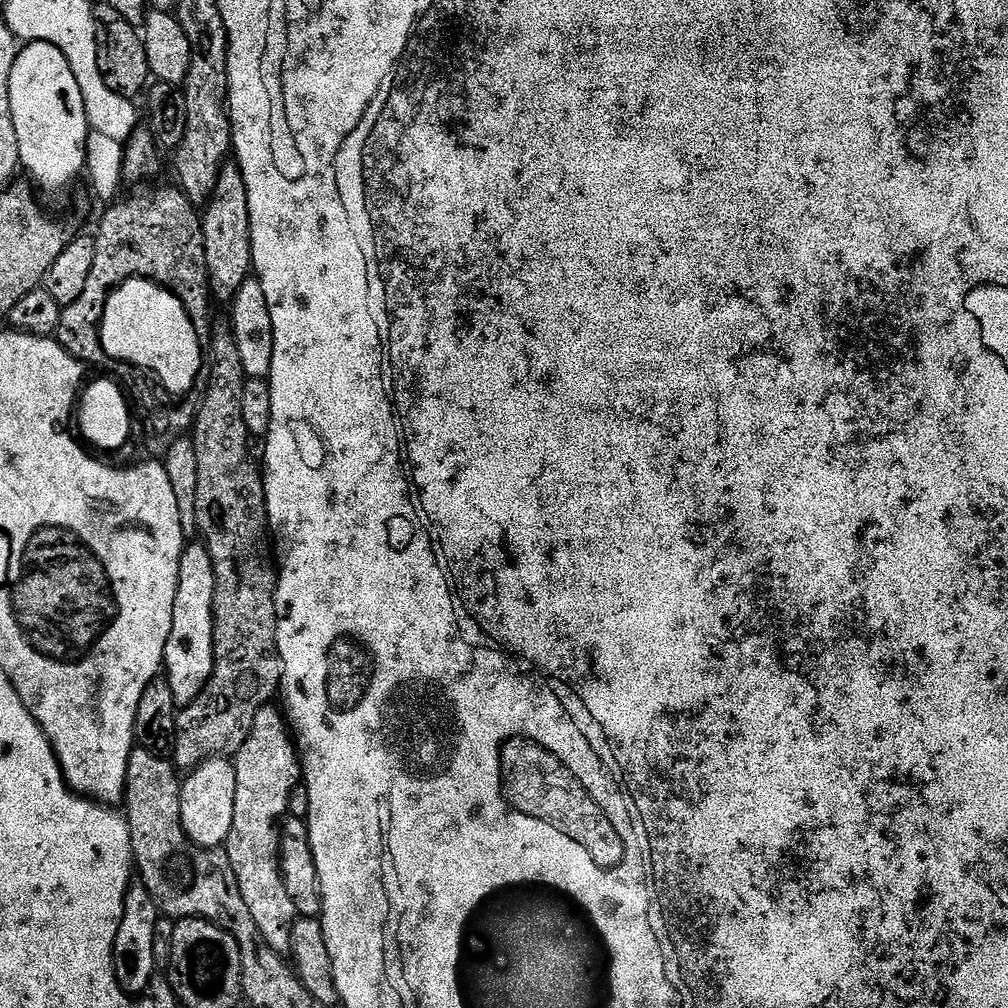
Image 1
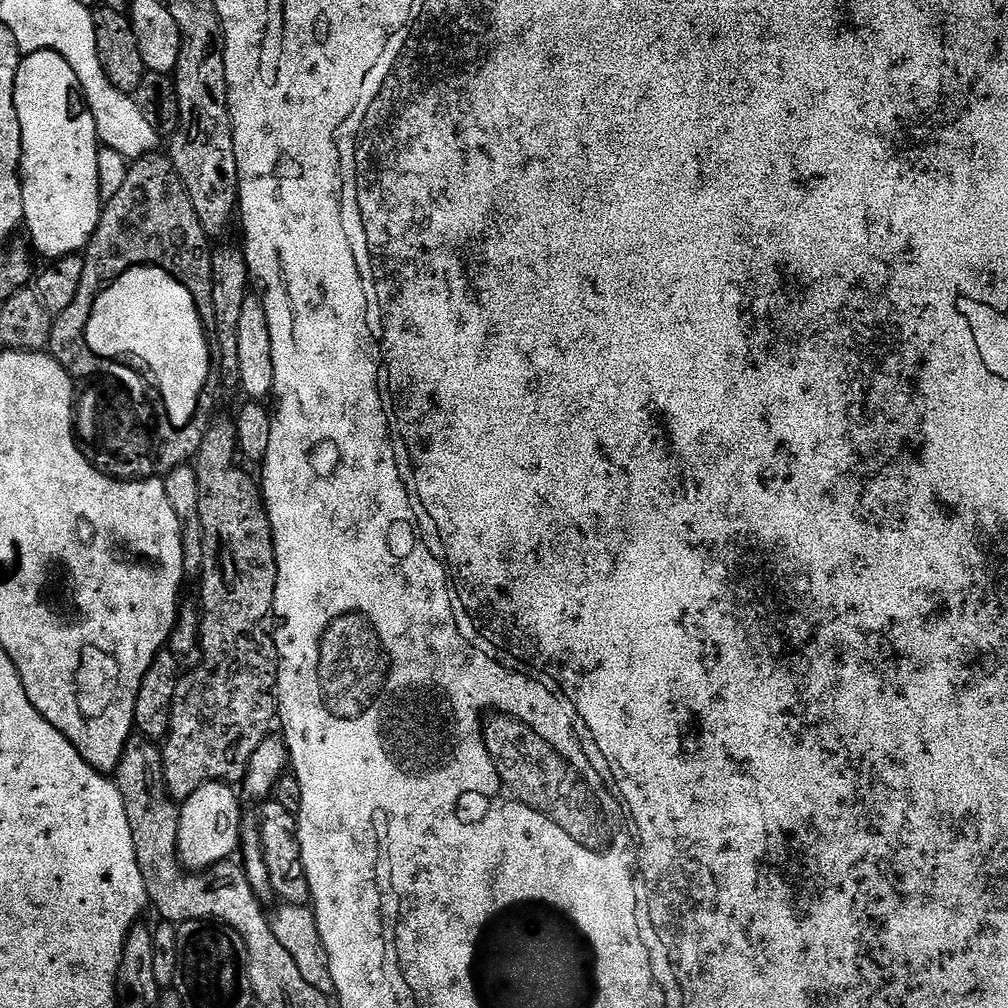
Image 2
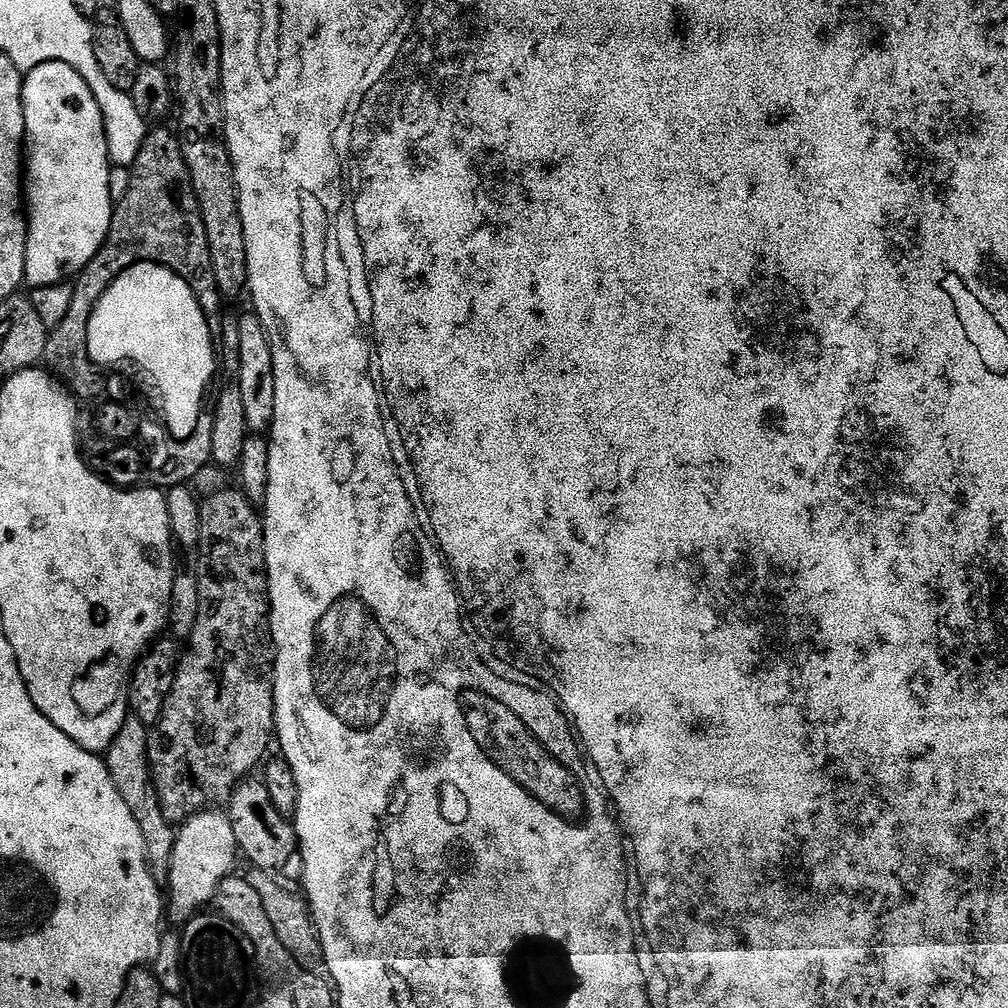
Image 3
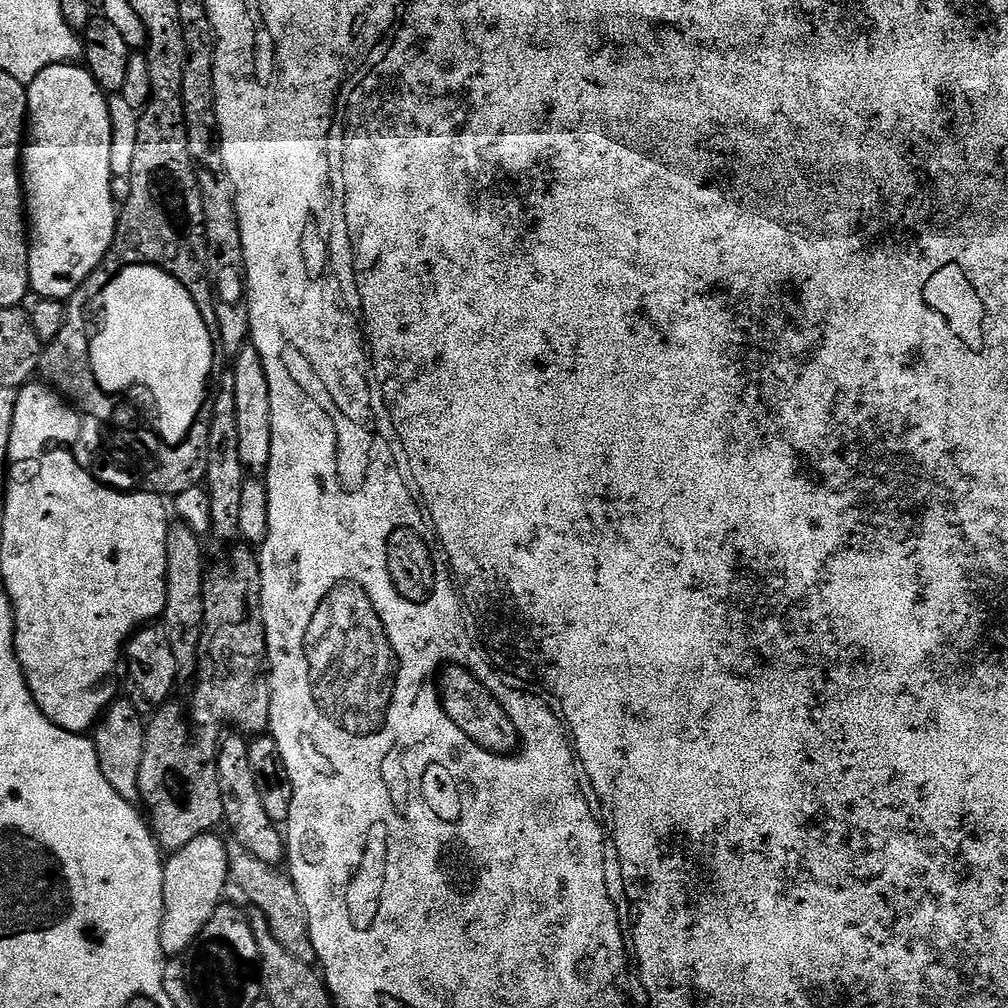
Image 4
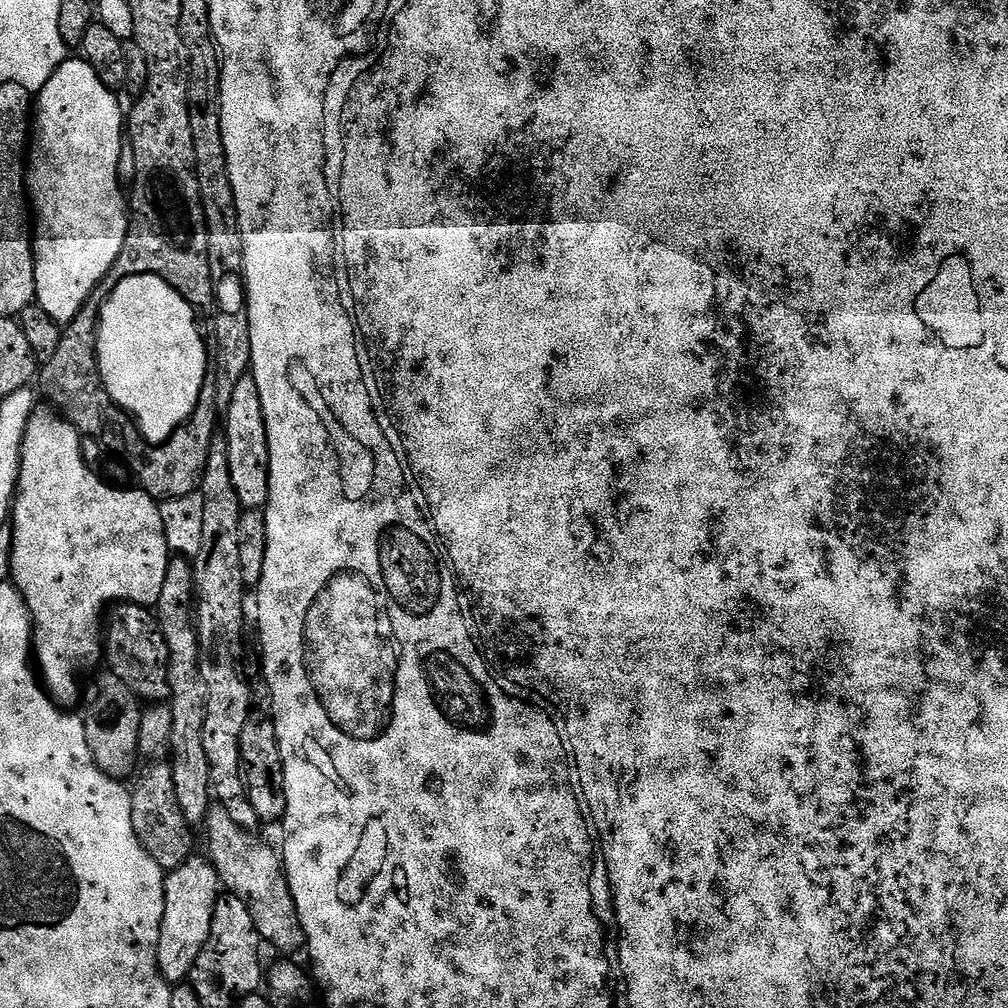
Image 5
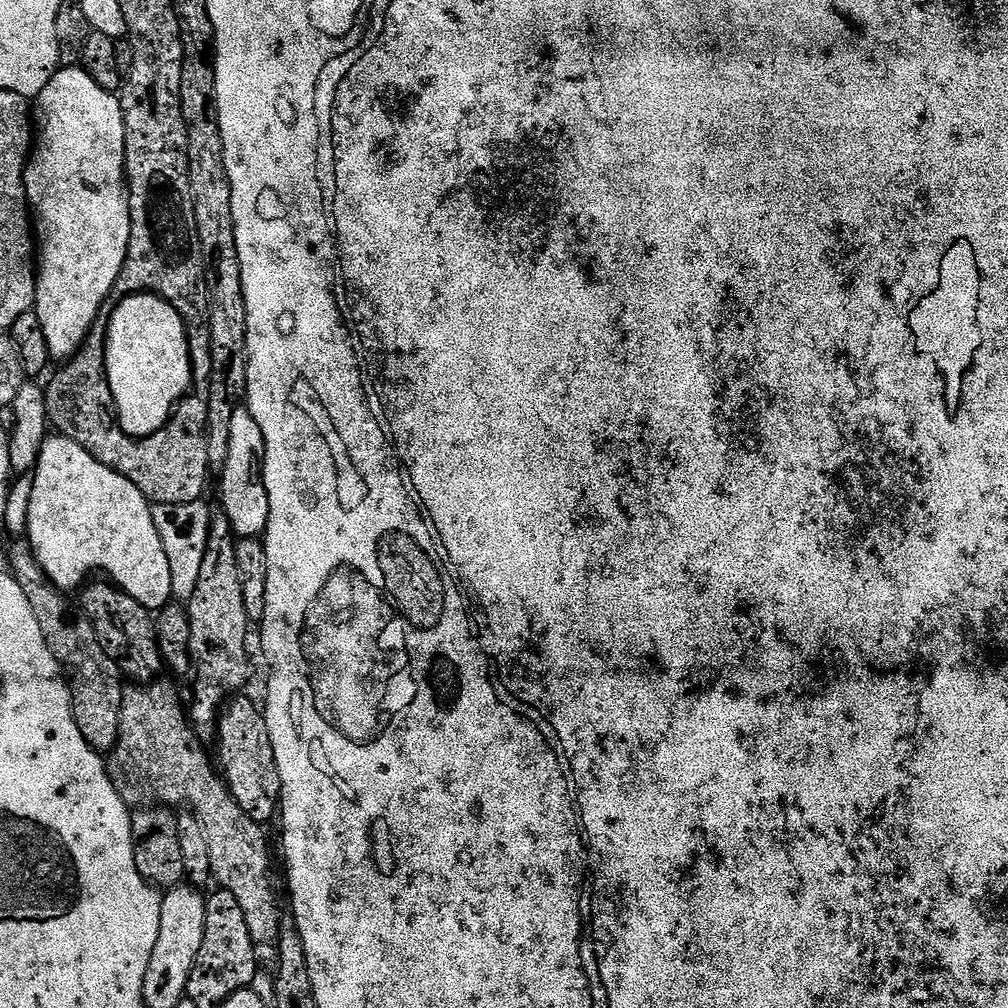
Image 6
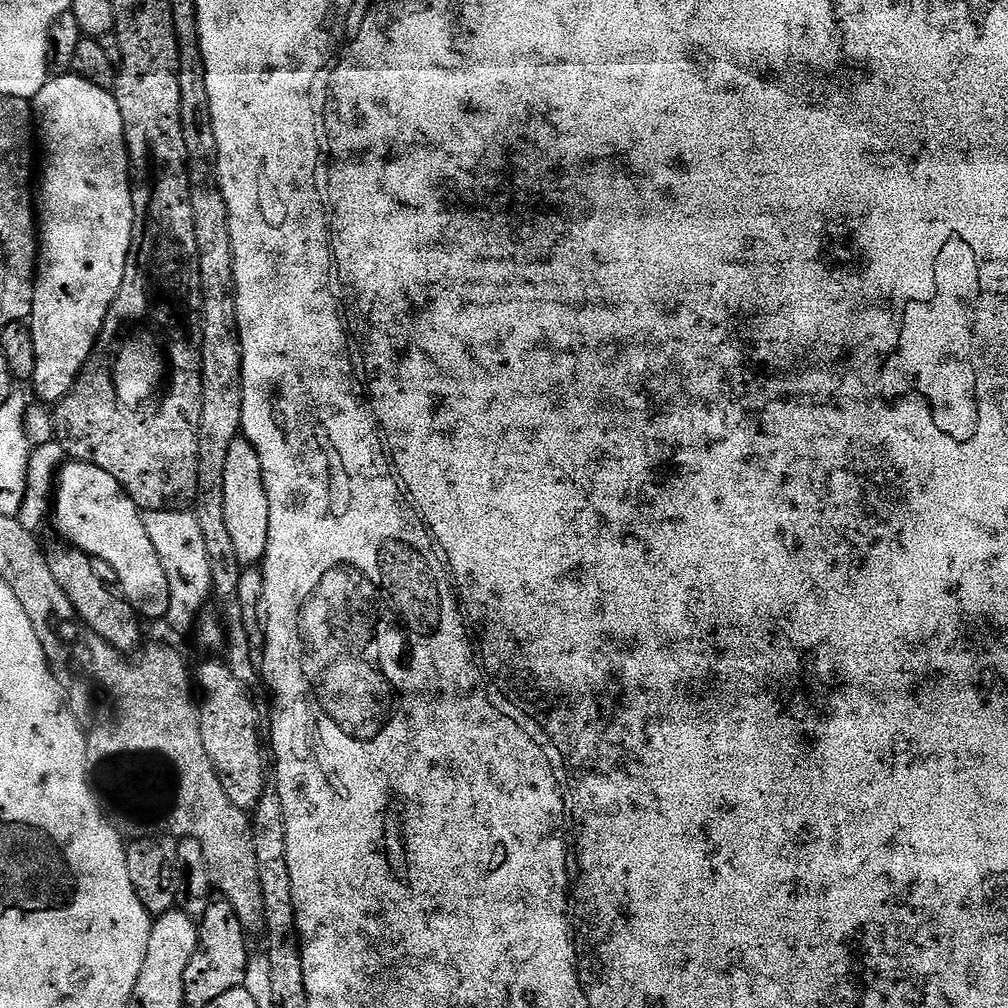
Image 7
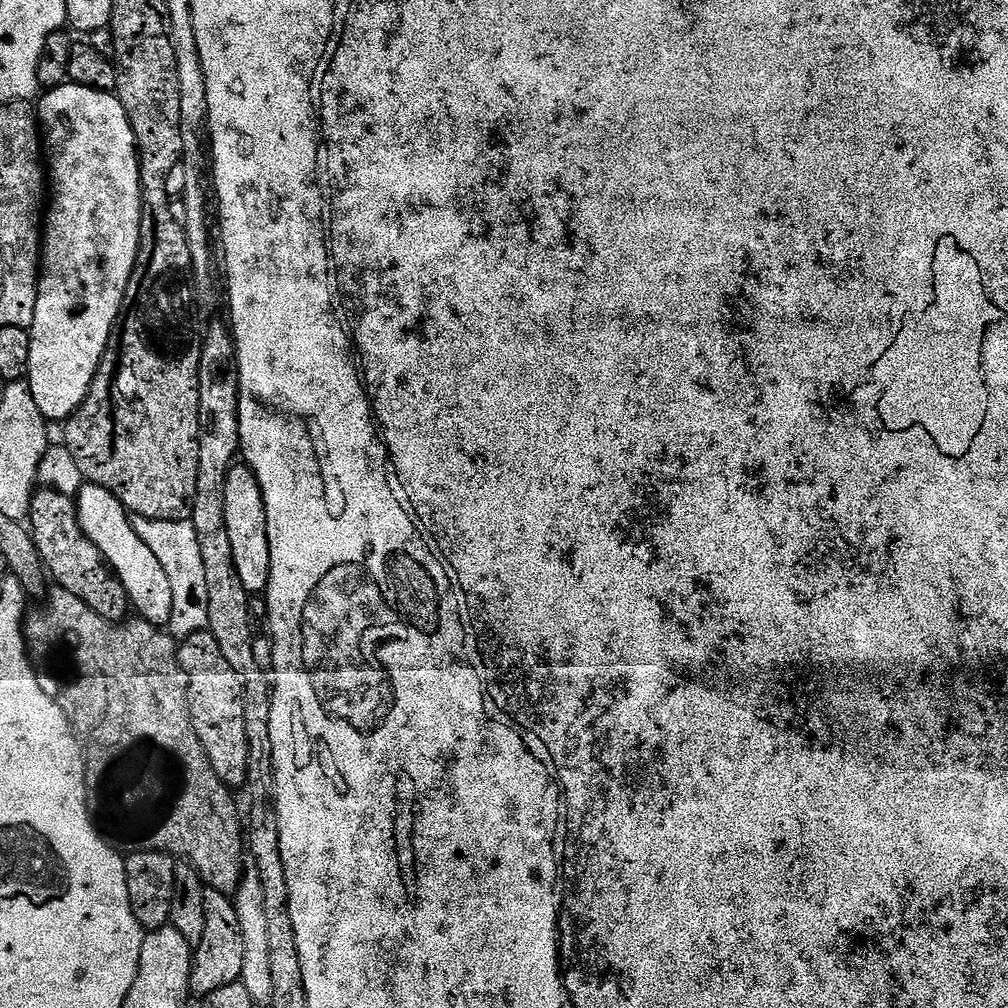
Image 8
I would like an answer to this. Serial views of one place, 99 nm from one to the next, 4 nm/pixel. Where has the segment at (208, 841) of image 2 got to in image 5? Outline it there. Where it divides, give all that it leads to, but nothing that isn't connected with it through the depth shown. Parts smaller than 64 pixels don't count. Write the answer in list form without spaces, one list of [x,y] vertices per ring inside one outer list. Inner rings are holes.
[[[190,858],[182,866],[171,869],[164,877],[164,917],[160,927],[156,961],[162,978],[172,986],[191,977],[194,962],[206,938],[210,938],[214,906],[218,897],[222,895],[220,875],[211,859],[196,859]]]

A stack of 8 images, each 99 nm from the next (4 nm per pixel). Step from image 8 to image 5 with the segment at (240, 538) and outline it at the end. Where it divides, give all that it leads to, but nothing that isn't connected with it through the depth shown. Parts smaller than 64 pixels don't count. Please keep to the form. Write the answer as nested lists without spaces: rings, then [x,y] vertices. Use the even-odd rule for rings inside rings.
[[[250,374],[239,380],[233,396],[230,397],[222,416],[222,435],[228,447],[230,479],[234,481],[234,491],[238,494],[241,509],[263,509],[268,502],[270,446],[266,438],[262,398],[258,398],[258,386]]]

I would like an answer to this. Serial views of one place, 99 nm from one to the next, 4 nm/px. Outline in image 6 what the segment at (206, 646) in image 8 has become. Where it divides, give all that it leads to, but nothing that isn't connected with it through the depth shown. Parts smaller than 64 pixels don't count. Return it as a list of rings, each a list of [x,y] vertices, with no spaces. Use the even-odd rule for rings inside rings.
[[[244,694],[237,695],[221,711],[214,751],[220,755],[218,768],[222,779],[234,802],[238,802],[242,814],[261,826],[268,826],[272,819],[275,821],[280,810],[282,778],[278,774],[278,762],[274,758],[274,746],[270,742],[270,730],[266,726],[264,713],[257,705],[255,708]]]

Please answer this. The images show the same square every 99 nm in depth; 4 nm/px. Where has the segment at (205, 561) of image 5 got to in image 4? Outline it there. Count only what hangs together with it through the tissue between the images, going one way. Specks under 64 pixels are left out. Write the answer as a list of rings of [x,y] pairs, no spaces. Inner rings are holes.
[[[224,370],[220,376],[220,397],[210,407],[210,452],[209,465],[204,479],[210,500],[211,535],[220,540],[236,540],[239,537],[241,517],[241,493],[246,479],[242,453],[238,450],[238,406],[234,402],[234,374]],[[225,735],[221,739],[215,758],[224,795],[226,828],[236,835],[233,836],[235,843],[241,844],[250,854],[254,854],[254,858],[262,858],[262,862],[267,864],[283,865],[286,860],[286,836],[281,825],[275,824],[262,807],[262,798],[258,794],[258,778],[248,757],[249,741],[243,735],[232,735],[236,736]]]

